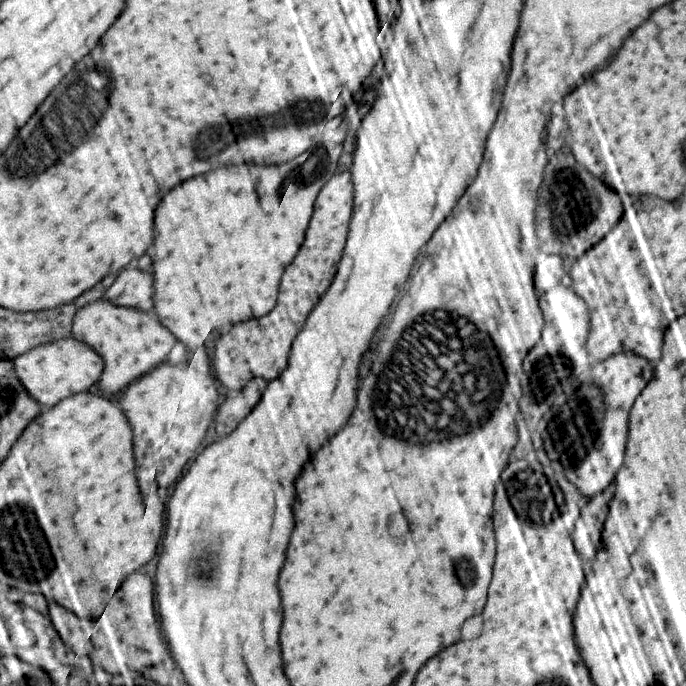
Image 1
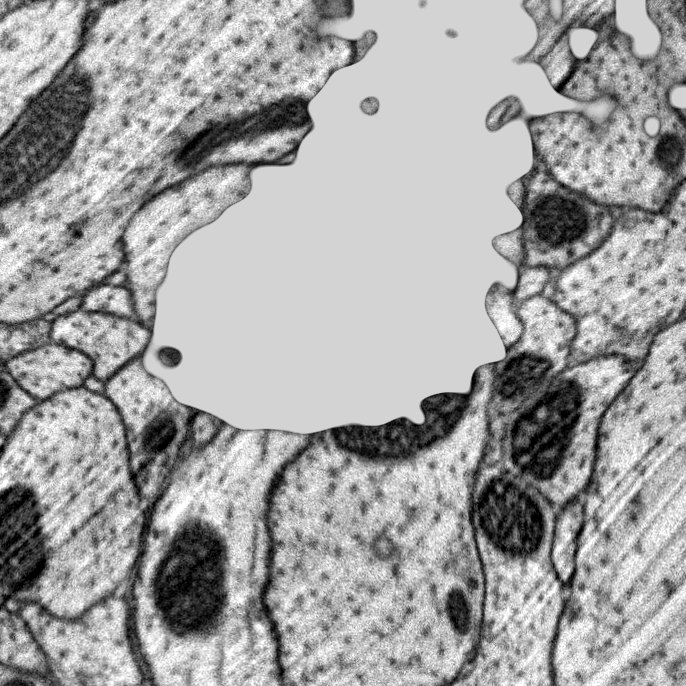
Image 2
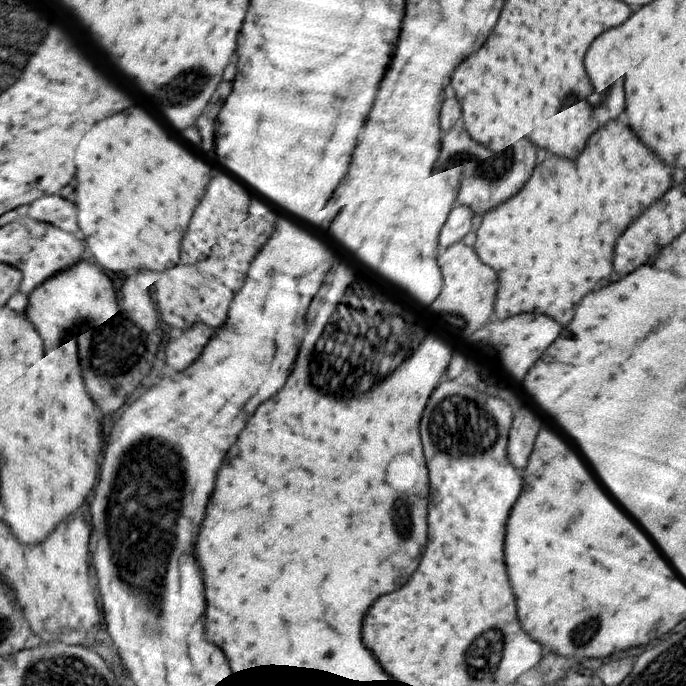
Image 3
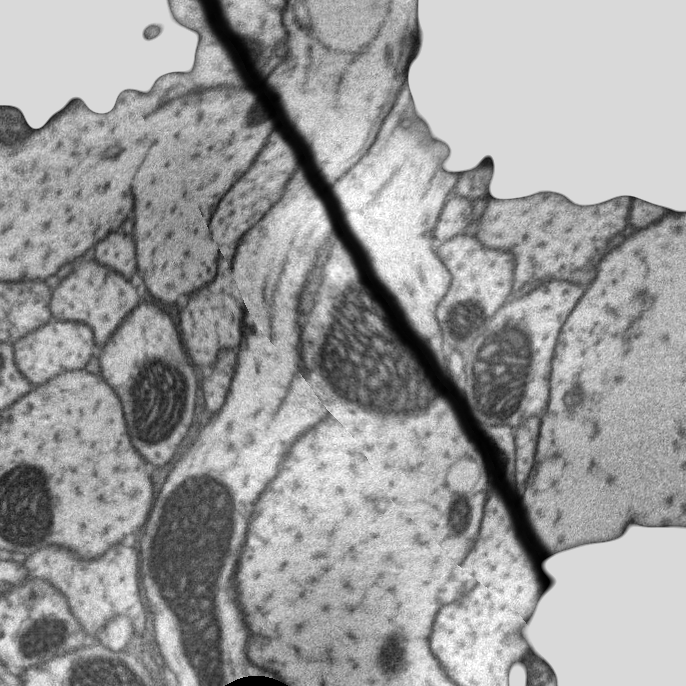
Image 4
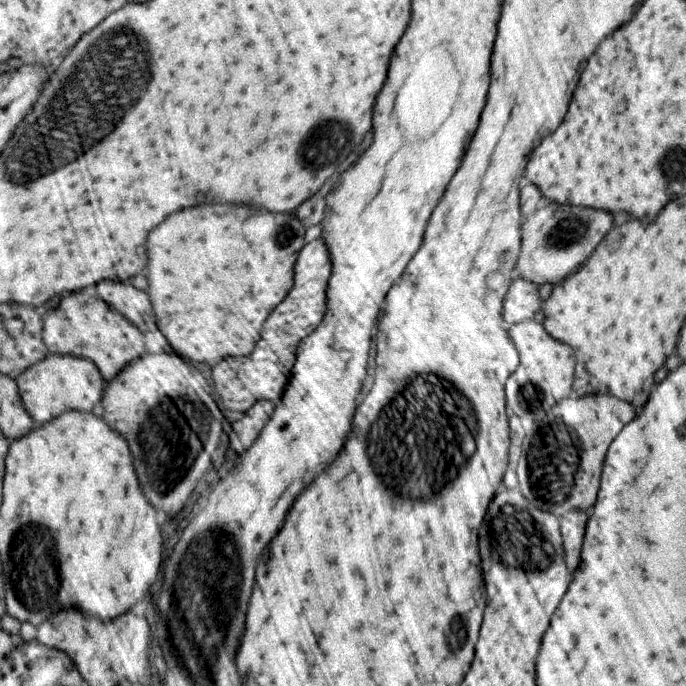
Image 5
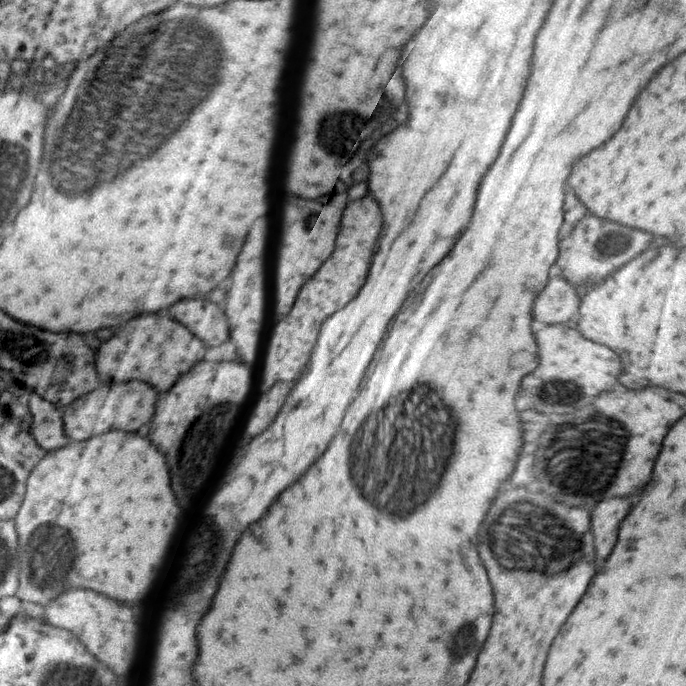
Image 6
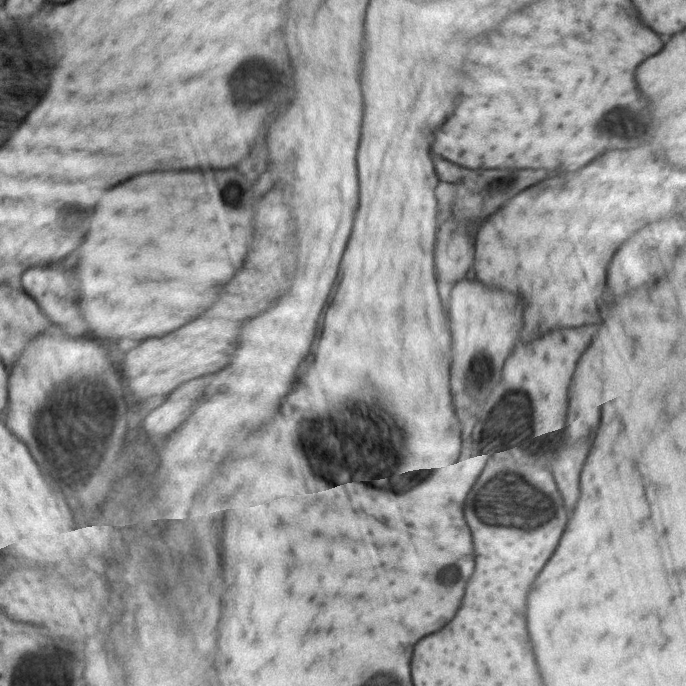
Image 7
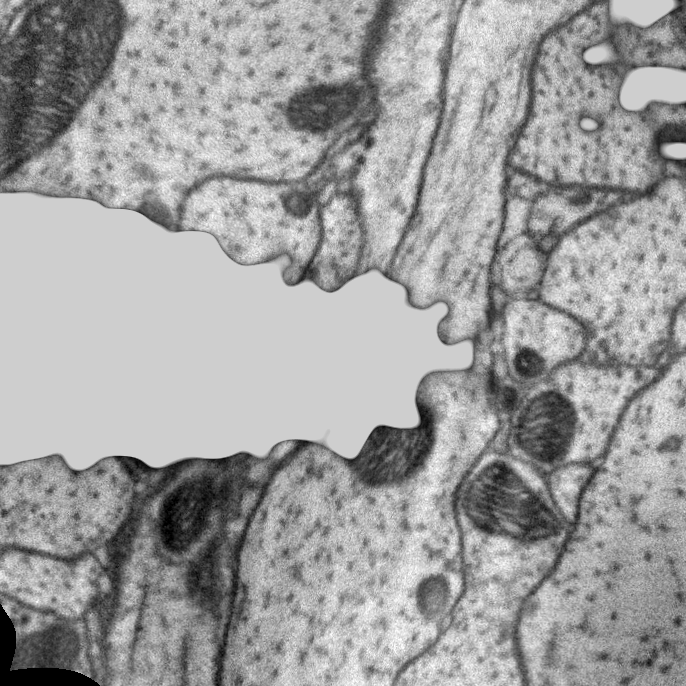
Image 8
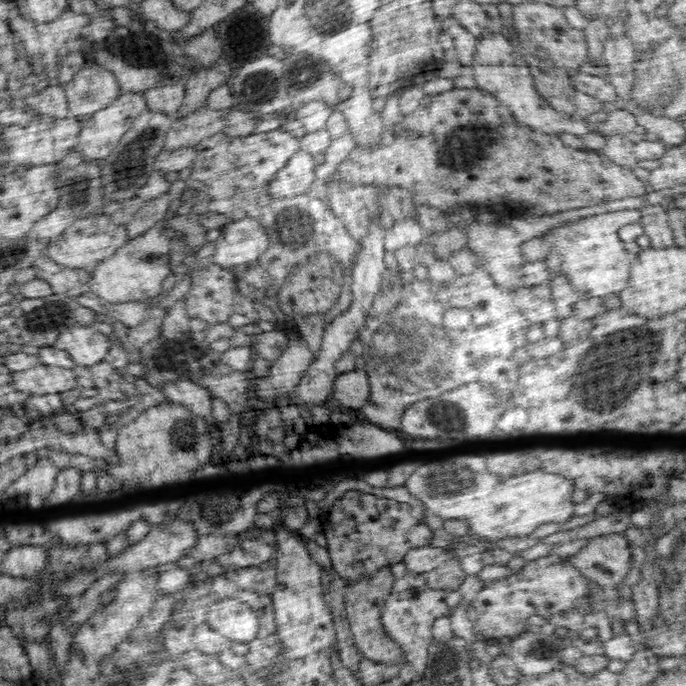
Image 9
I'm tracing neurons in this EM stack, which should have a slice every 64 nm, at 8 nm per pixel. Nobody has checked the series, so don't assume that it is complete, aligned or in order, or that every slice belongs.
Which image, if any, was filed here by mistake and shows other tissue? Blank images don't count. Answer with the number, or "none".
9

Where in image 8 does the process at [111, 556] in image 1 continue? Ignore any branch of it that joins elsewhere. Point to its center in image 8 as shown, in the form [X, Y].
[54, 492]

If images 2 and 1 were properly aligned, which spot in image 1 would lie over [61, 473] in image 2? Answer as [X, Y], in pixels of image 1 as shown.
[63, 482]

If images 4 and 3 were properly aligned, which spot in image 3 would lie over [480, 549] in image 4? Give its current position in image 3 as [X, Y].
[431, 559]

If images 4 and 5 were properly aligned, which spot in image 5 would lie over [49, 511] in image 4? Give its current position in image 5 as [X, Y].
[62, 580]

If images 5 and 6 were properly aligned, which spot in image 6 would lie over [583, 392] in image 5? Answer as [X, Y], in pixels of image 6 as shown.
[630, 389]

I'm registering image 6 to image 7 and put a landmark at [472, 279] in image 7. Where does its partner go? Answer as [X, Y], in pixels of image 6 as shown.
[574, 326]

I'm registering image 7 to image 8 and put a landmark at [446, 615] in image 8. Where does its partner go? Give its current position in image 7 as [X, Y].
[460, 596]

